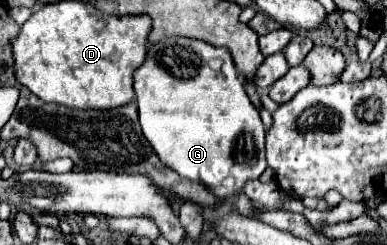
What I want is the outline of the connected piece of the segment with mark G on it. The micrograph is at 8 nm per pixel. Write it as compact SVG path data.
M164 39L156 45L148 43L146 61L134 71L134 91L140 113L142 133L160 157L160 161L178 175L198 181L220 199L232 199L244 193L244 185L258 179L266 169L264 157L264 125L258 109L250 103L244 83L238 77L230 51L214 47L198 39Z

